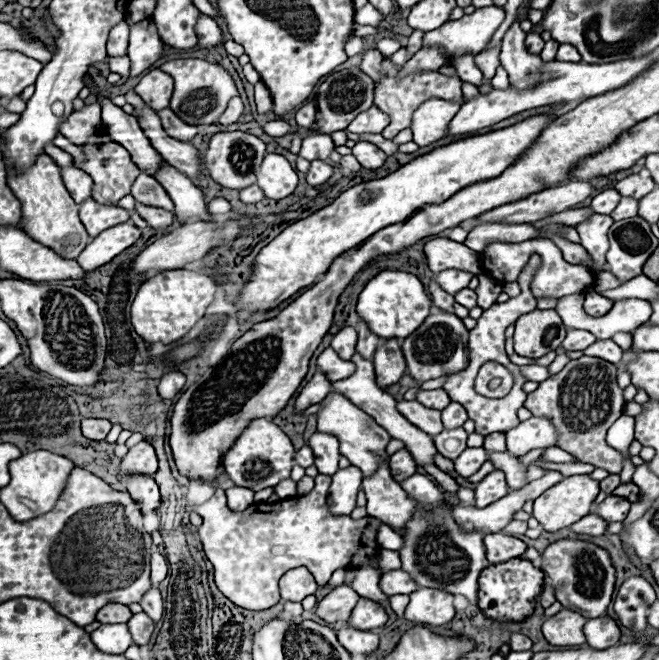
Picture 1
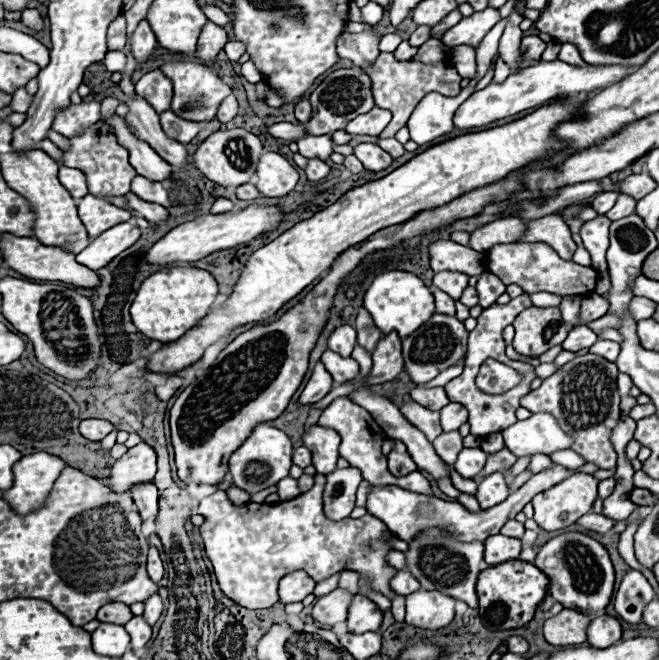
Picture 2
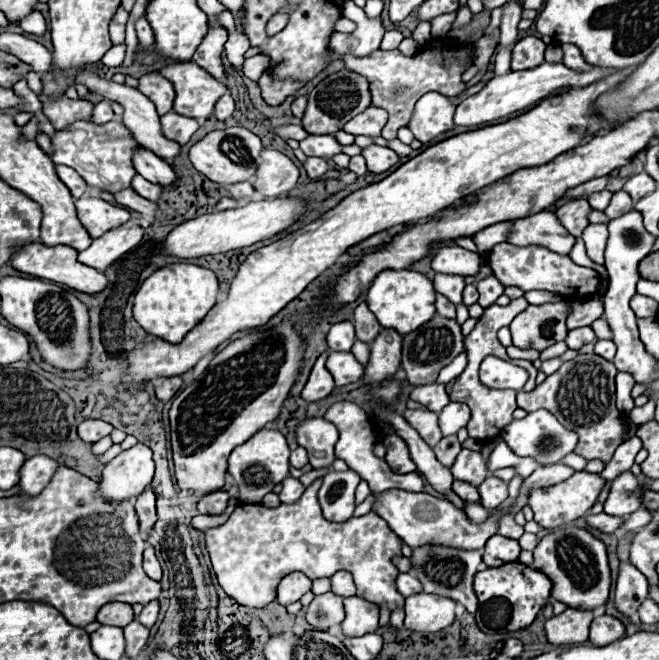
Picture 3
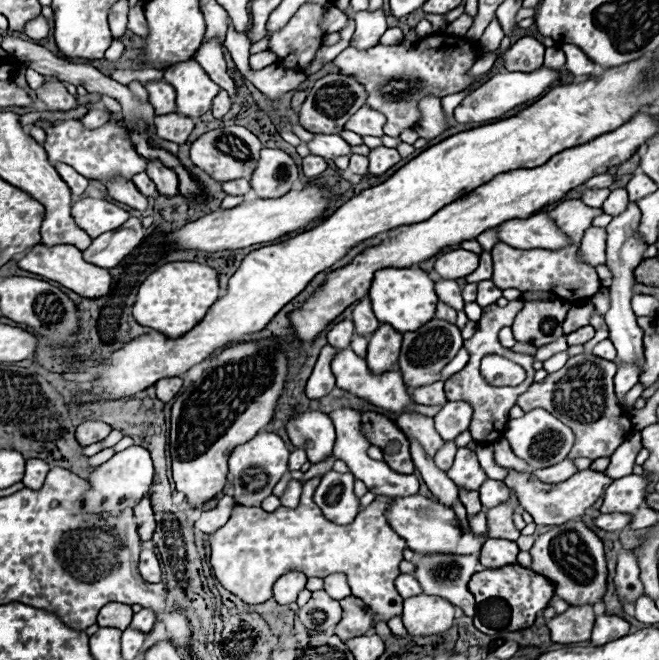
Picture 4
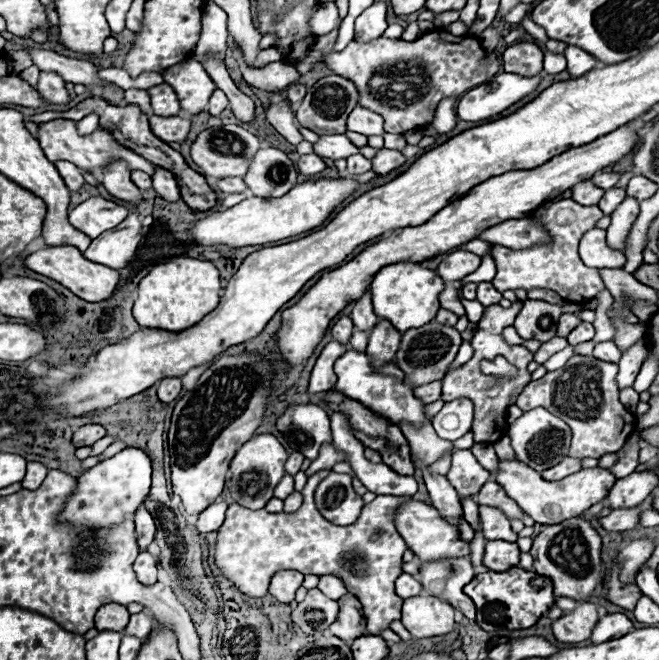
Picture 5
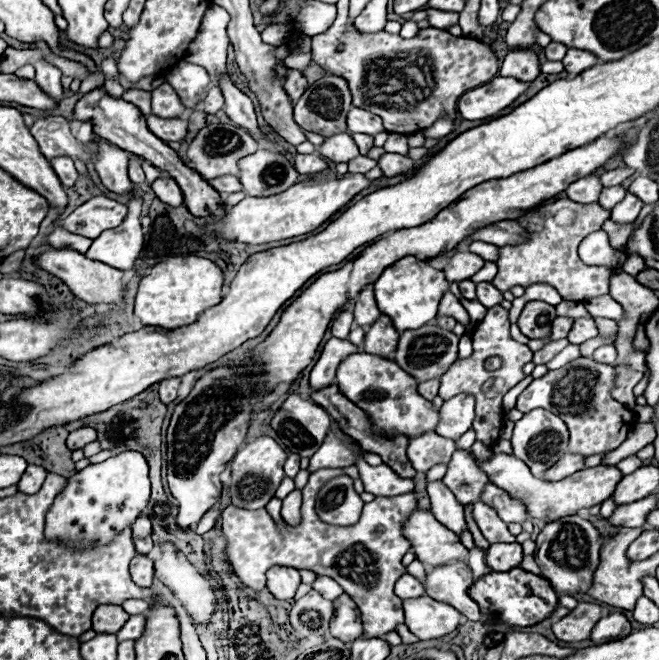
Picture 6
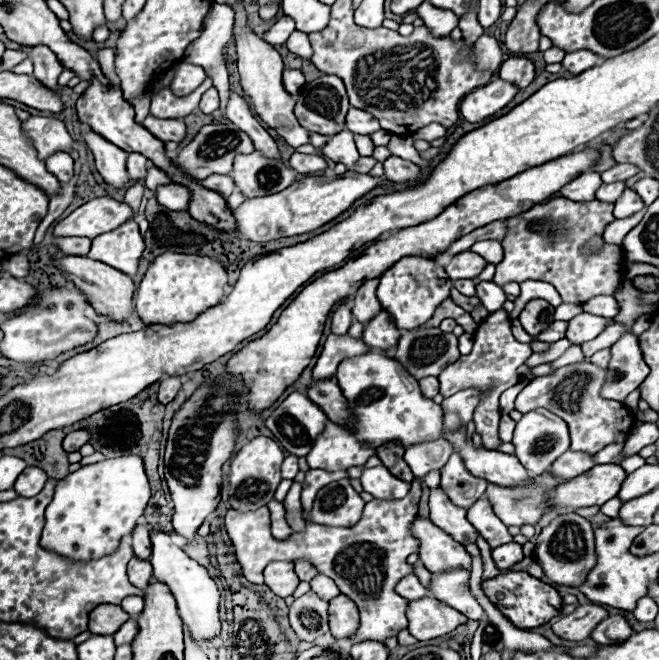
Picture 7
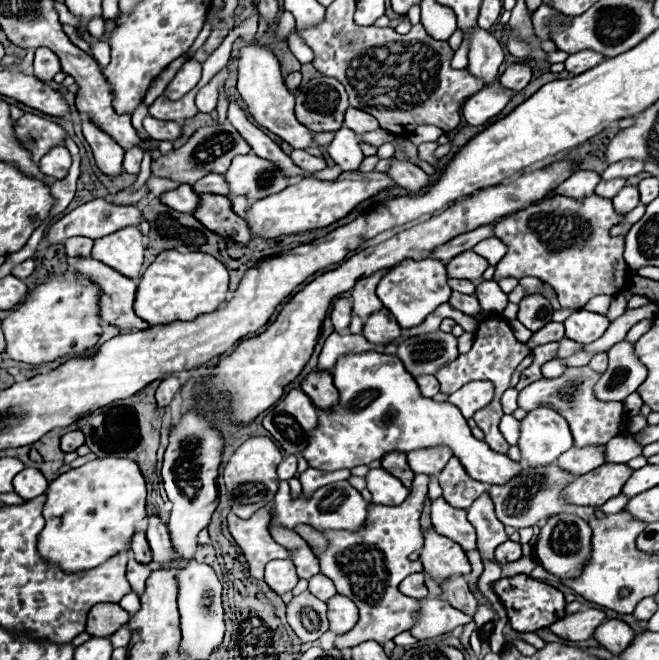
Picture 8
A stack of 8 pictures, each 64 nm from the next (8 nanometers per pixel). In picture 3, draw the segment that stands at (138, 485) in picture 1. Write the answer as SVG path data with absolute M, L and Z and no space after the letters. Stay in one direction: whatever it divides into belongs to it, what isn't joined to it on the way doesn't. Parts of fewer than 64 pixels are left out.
M146 488L136 496L136 512L140 518L140 528L148 530L156 522L156 494L152 488Z

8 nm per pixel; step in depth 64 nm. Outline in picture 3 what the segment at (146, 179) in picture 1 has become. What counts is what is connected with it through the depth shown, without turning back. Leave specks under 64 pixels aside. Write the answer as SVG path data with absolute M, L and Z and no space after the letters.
M136 174L136 176L132 178L132 188L134 188L142 198L152 200L152 202L158 202L158 200L162 198L162 192L164 192L160 184L152 184L152 182L144 180L140 174Z

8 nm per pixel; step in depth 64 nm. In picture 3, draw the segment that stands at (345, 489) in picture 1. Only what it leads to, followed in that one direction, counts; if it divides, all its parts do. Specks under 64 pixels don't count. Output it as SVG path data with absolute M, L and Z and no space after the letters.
M354 470L328 472L318 492L322 512L332 522L346 522L354 514L354 490L360 484L360 476Z

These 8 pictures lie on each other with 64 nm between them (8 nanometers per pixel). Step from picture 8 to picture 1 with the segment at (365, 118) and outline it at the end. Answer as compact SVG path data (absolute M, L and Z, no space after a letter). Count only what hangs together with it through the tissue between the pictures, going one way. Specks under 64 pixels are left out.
M372 106L370 110L358 114L350 126L346 128L348 132L354 132L354 134L364 134L364 132L370 132L370 134L380 134L386 124L390 122L388 114L382 114L382 110L378 110L376 106Z

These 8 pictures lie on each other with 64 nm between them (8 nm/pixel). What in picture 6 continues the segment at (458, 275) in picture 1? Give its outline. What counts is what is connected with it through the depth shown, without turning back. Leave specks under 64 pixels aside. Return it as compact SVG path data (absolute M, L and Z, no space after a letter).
M450 290L442 296L438 314L452 314L458 322L462 322L462 324L466 326L466 330L468 330L468 328L472 328L472 326L470 326L470 320L468 320L468 312L464 310L464 306L458 302L458 298L456 298Z

